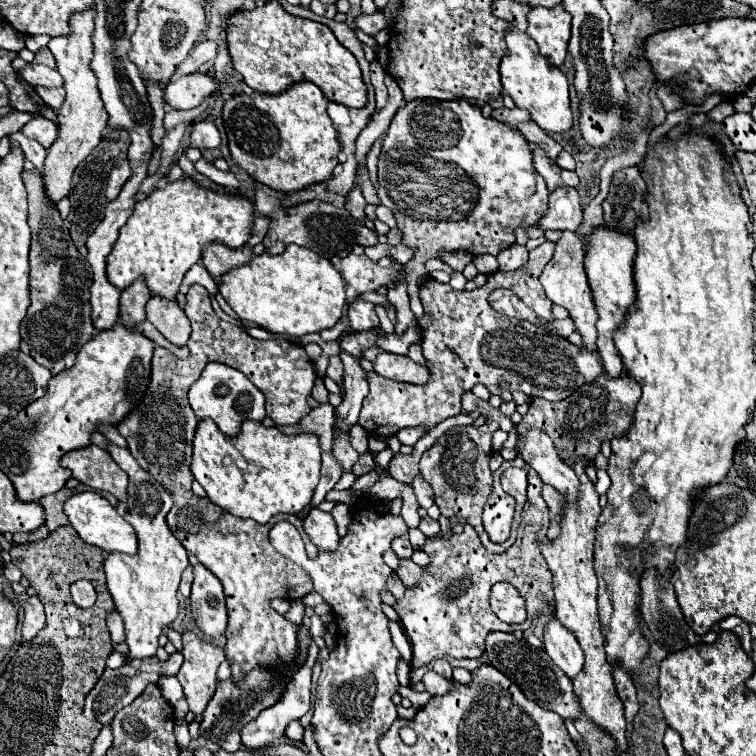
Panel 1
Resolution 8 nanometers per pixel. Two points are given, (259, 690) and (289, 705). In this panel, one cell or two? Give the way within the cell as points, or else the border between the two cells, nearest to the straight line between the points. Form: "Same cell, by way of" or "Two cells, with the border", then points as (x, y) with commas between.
Two cells, with the border (243, 745), (241, 741), (242, 728), (252, 720), (255, 720), (262, 710), (275, 706), (285, 696), (289, 683)

